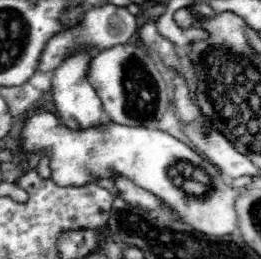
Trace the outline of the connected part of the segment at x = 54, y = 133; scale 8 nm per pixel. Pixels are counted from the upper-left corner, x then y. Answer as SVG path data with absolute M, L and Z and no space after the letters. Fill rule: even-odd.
M37 110L31 118L27 118L21 132L21 142L23 148L29 152L43 150L51 156L51 178L59 186L81 186L95 178L109 178L109 174L117 170L117 174L135 180L135 184L155 194L167 208L181 214L177 216L177 220L207 236L225 236L237 228L235 198L239 196L239 190L223 180L219 168L201 158L185 142L173 138L163 130L149 130L145 126L121 126L115 122L89 130L69 130L55 114L47 110ZM179 162L189 162L211 176L213 186L205 196L191 196L183 192L181 186L177 186L173 176L177 174L175 168Z

